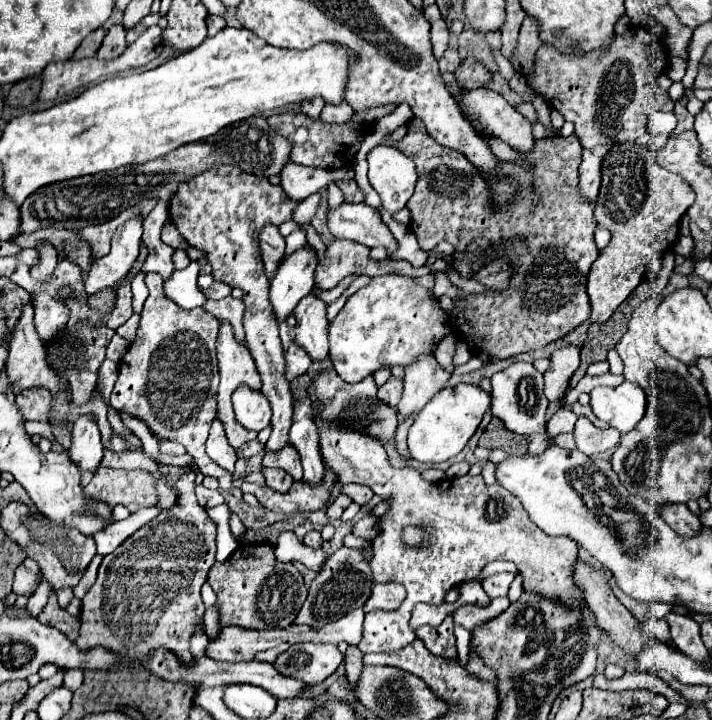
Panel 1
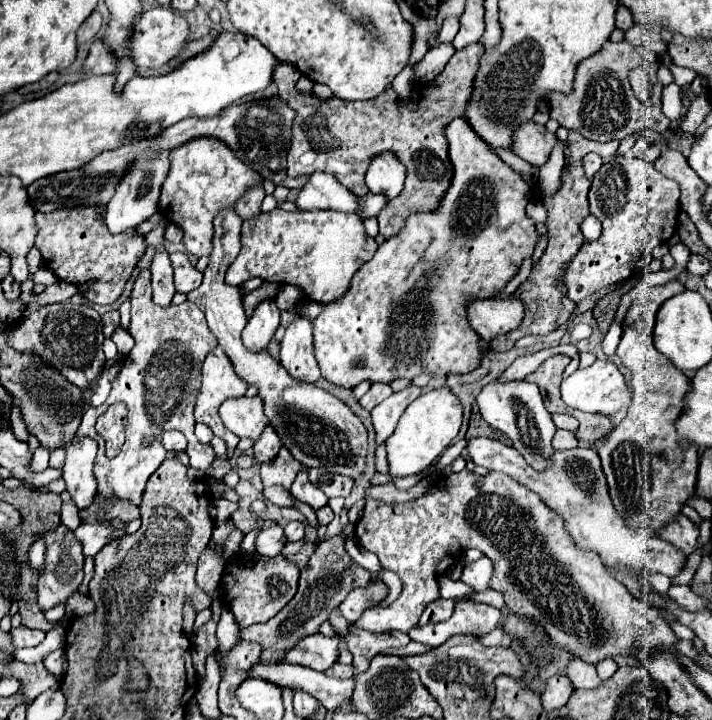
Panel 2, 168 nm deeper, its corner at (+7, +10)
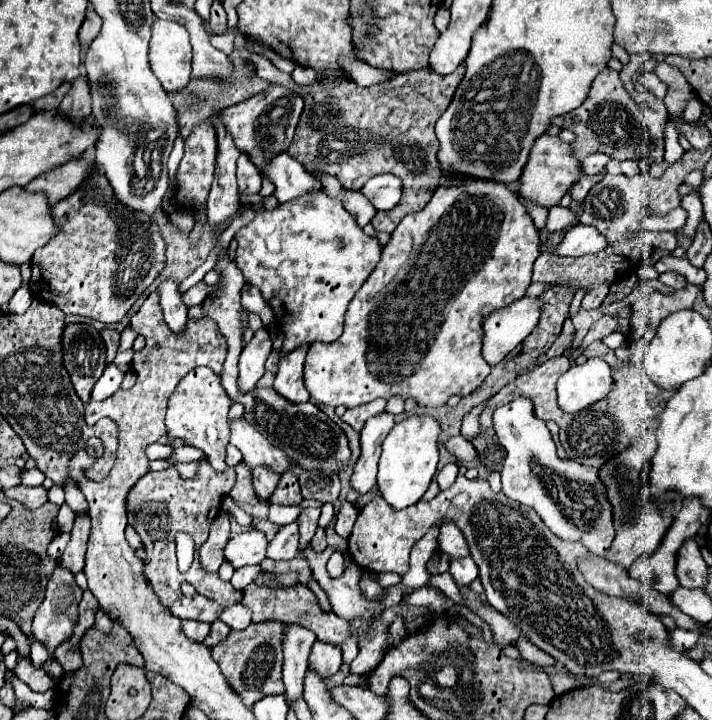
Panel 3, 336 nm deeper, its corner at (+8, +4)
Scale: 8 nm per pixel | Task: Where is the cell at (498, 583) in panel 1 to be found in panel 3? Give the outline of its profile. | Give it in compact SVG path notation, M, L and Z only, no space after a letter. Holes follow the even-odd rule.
M460 558L450 562L450 574L460 586L470 586L478 578L478 566L472 558Z

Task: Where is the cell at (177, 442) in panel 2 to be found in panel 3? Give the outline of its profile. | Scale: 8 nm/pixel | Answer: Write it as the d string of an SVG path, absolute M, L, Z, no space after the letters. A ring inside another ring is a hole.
M152 442L152 444L146 446L146 456L150 458L150 460L156 460L156 458L168 458L172 452L174 452L172 446L160 444L160 442Z

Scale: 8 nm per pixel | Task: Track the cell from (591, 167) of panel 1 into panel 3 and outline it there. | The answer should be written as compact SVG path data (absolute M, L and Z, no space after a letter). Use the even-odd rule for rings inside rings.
M592 154L580 164L580 168L584 174L598 174L606 164L608 164L606 154Z

